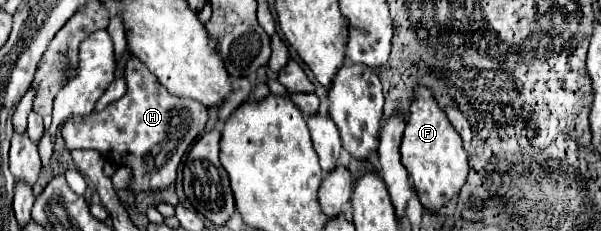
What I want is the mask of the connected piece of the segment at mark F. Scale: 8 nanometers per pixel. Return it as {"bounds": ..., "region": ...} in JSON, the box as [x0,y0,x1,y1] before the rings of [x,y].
{"bounds":[402,87,468,215],"region":[[[418,87],[418,99],[410,107],[410,115],[406,121],[404,137],[402,137],[402,165],[406,167],[414,191],[420,203],[434,215],[448,205],[452,199],[458,197],[462,185],[468,177],[468,159],[462,147],[460,135],[448,123],[446,113],[438,107],[436,99],[426,87]]]}

